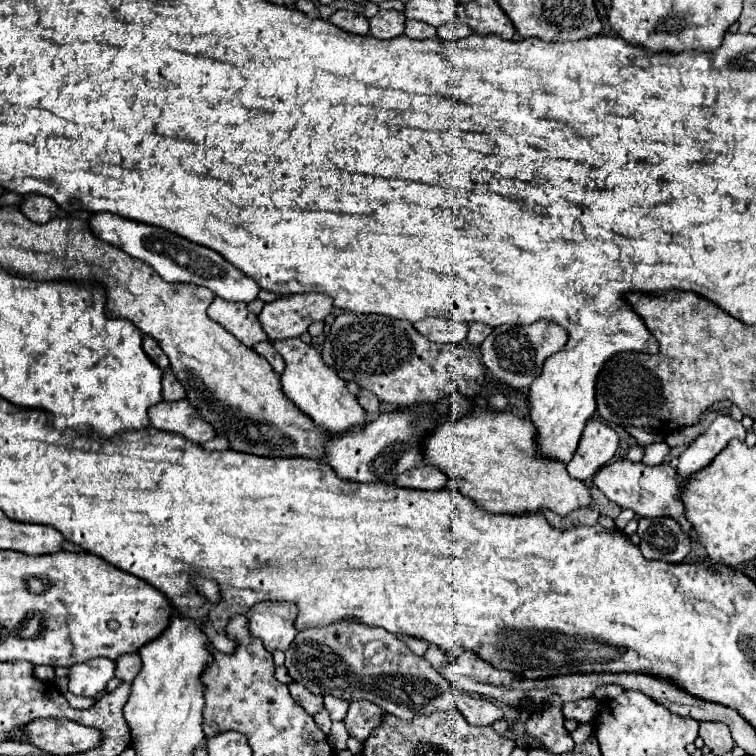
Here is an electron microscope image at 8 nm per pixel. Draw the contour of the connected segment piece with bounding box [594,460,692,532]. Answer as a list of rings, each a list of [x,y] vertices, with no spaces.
[[[616,460],[608,466],[604,466],[596,476],[594,484],[620,508],[630,508],[642,518],[660,518],[668,516],[680,524],[684,532],[692,530],[692,524],[684,516],[684,506],[678,500],[678,482],[676,482],[676,470],[668,464],[658,466],[644,466],[642,462],[632,464],[628,460]]]

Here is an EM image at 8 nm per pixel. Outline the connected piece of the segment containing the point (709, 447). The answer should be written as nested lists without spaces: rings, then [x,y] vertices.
[[[718,414],[714,422],[686,448],[686,452],[678,458],[678,482],[684,482],[686,476],[694,474],[696,470],[704,468],[708,462],[714,460],[714,456],[728,444],[728,440],[738,438],[744,442],[746,428],[742,422],[730,418],[728,414]]]

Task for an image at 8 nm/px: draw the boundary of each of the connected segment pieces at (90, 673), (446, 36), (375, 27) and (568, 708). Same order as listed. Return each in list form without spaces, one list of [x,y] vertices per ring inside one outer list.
[[[94,658],[84,664],[74,664],[68,672],[68,690],[76,696],[94,698],[104,690],[106,682],[114,678],[116,662],[108,658]]]
[[[458,18],[446,22],[446,24],[442,24],[438,28],[438,36],[442,40],[462,40],[462,38],[466,38],[470,34],[472,34],[472,30],[462,20],[458,20]]]
[[[380,10],[374,18],[370,18],[370,34],[374,38],[396,38],[404,32],[406,16],[396,10]]]
[[[584,698],[584,700],[576,700],[572,704],[564,704],[562,714],[566,720],[576,720],[580,724],[588,724],[596,718],[598,706],[600,704],[596,698]]]

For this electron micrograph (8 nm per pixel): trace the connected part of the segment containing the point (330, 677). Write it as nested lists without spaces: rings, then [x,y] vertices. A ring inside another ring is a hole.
[[[340,622],[324,628],[308,628],[296,634],[292,648],[286,652],[286,668],[290,670],[290,678],[302,686],[306,686],[312,694],[332,694],[342,700],[370,700],[384,708],[386,712],[394,714],[400,720],[412,720],[414,716],[428,716],[432,712],[448,712],[456,708],[462,716],[474,716],[476,718],[476,700],[472,700],[470,694],[464,694],[456,690],[454,686],[444,680],[440,672],[436,672],[424,658],[416,656],[398,636],[384,632],[382,628],[368,628],[366,624],[354,624],[354,622]],[[370,642],[380,642],[386,656],[382,664],[372,664],[366,656],[364,650]]]

